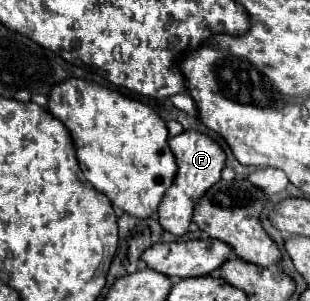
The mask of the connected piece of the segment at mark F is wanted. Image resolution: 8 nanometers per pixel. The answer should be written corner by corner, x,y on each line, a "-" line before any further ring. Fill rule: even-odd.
183,131
181,135
171,137
169,147
177,159
179,171
173,185
163,195
157,215
165,231
181,237
189,231
189,225
193,223
193,209
199,203
199,199
207,193
207,189
215,185
215,181
221,179
221,171
225,167
225,151
219,147
217,141
199,131

